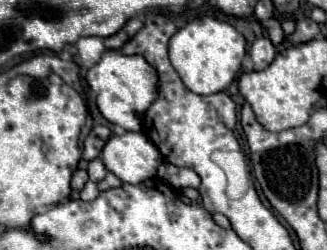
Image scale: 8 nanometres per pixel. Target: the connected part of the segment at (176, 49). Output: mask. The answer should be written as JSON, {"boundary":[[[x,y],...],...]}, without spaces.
{"boundary":[[[212,17],[190,21],[180,31],[176,31],[168,43],[168,55],[172,67],[180,75],[186,89],[198,95],[212,95],[224,91],[238,75],[244,51],[246,51],[244,37],[232,25]]]}

